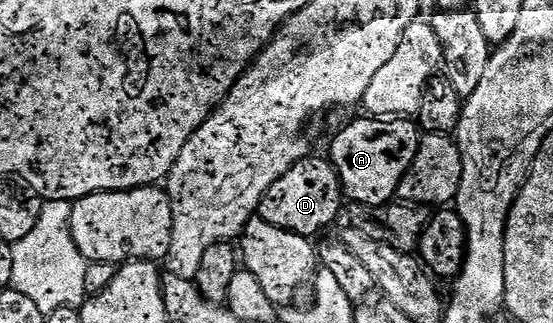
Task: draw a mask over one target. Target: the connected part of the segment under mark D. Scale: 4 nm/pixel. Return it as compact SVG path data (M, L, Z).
M304 161L295 163L285 175L274 181L274 185L270 185L270 189L266 189L258 215L270 221L270 225L278 225L278 229L316 237L339 217L340 202L345 202L346 196L335 170L311 171L306 164Z

